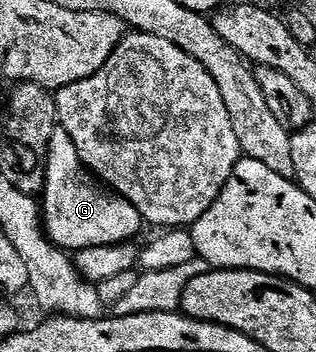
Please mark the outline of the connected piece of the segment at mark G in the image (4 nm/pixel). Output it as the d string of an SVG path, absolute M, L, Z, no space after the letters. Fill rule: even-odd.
M58 126L53 130L53 138L49 138L41 207L43 226L46 229L48 239L57 247L71 254L86 248L126 244L134 241L135 235L139 232L139 227L144 227L145 224L143 217L125 197L115 195L114 192L108 190L96 177L91 175L88 168L81 162L81 154L77 154L77 146L73 146L73 140L69 138L67 131Z

